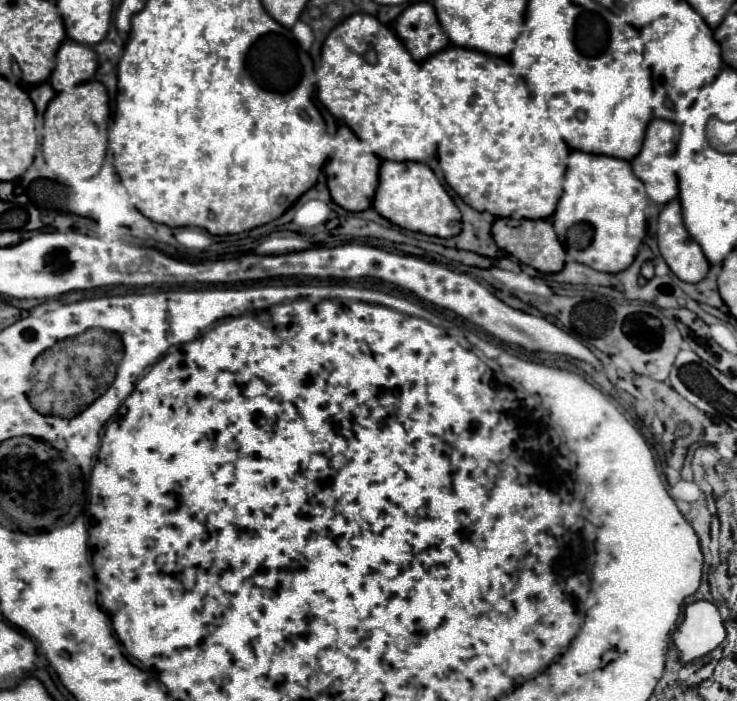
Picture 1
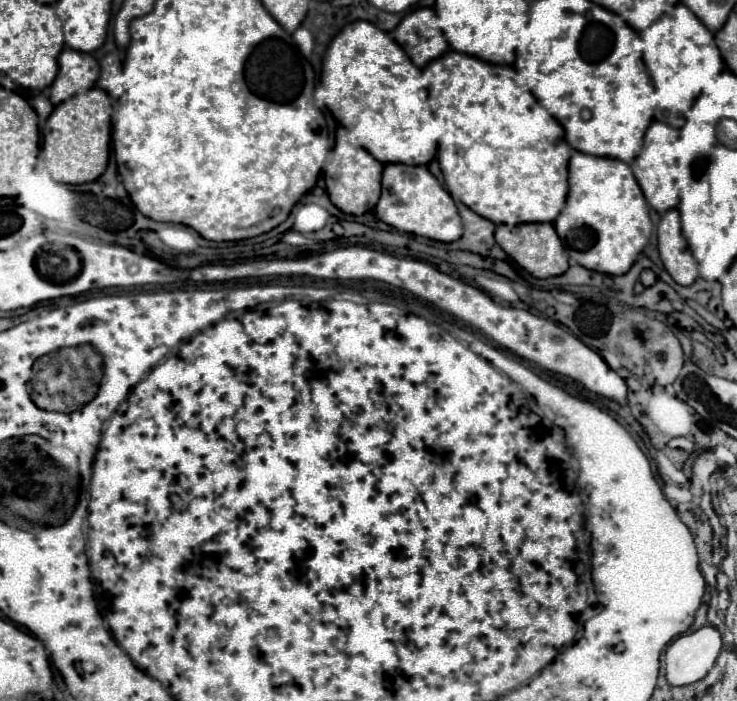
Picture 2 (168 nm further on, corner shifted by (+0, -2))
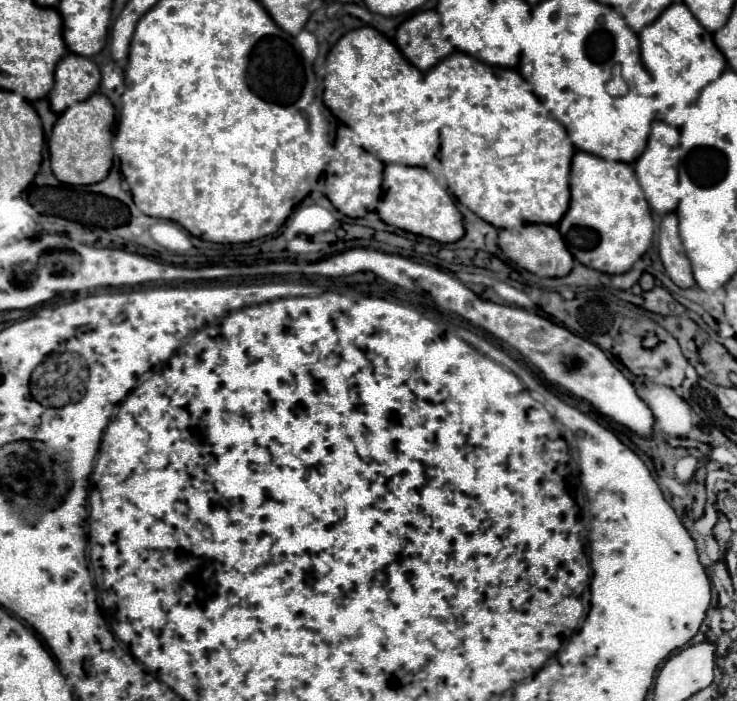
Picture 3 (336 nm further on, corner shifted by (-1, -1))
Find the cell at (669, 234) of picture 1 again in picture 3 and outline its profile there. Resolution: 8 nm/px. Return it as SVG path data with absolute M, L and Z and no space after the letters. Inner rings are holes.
M674 213L664 216L660 225L658 252L666 275L678 287L692 287L696 284L690 260L682 251L682 241L679 235L679 221Z

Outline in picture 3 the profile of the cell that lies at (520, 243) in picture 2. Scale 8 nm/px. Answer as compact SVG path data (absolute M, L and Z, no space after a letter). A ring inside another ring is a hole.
M524 225L520 229L502 229L498 235L498 245L504 255L520 269L526 269L538 277L564 277L570 273L574 257L564 245L562 235L554 225Z

